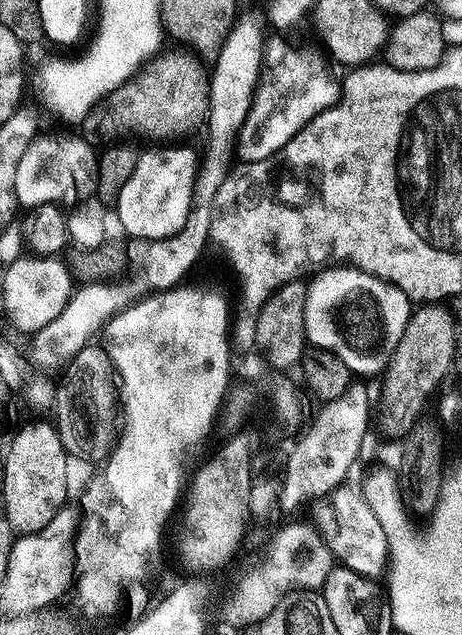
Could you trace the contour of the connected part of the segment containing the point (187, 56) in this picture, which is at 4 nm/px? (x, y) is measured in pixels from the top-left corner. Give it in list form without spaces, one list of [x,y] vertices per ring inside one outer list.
[[[176,47],[171,53],[159,52],[150,57],[122,84],[118,85],[105,98],[106,110],[102,113],[102,129],[114,137],[147,137],[150,143],[166,143],[171,139],[182,139],[185,133],[190,133],[198,124],[201,126],[207,120],[207,110],[210,107],[210,78],[203,58],[197,52]]]

